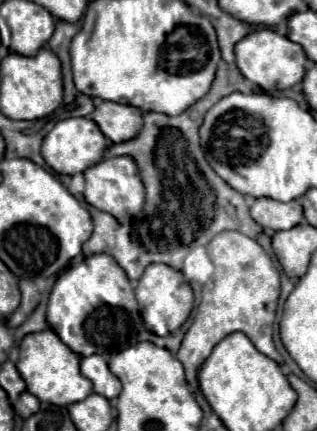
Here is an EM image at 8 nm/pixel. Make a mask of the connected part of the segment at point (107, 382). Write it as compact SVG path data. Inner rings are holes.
M92 355L92 357L82 357L80 361L80 371L84 377L88 377L94 385L94 391L98 395L104 395L106 399L114 399L122 391L122 383L112 371L108 369L108 363L102 355Z

